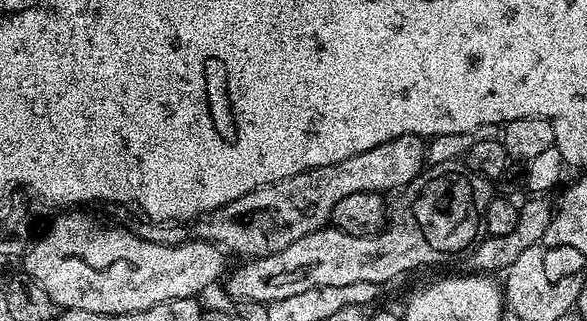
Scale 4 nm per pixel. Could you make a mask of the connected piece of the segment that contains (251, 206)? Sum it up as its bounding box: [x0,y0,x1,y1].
[196,135,427,260]

